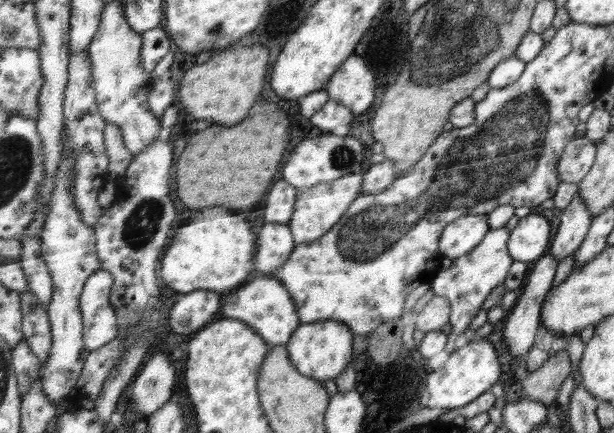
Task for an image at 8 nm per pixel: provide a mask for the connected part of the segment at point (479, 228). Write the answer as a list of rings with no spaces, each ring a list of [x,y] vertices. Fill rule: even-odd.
[[[487,214],[462,216],[443,230],[443,235],[439,239],[440,253],[452,260],[466,255],[490,230]]]

